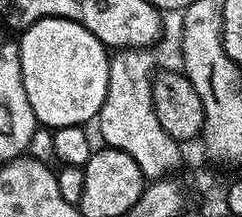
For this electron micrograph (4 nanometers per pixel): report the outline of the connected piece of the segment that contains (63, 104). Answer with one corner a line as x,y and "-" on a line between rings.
43,18
18,38
22,84
37,123
49,128
84,126
95,119
106,100
109,51
82,24
69,18

